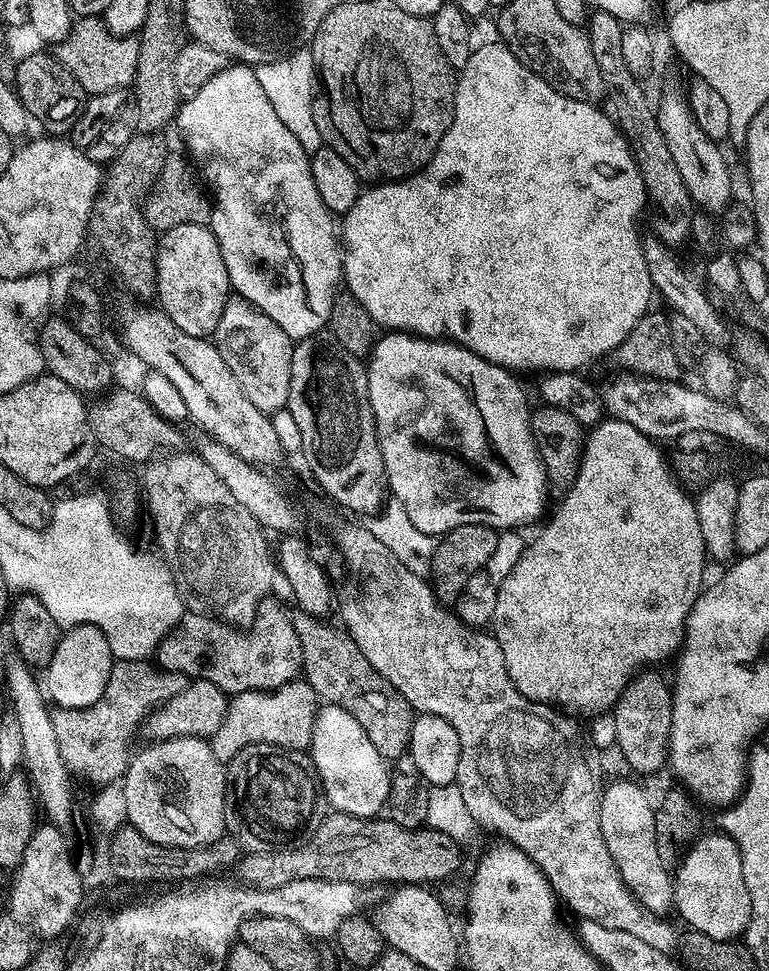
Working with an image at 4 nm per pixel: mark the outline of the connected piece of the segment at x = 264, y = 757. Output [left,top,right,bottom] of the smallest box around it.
[225,744,330,852]

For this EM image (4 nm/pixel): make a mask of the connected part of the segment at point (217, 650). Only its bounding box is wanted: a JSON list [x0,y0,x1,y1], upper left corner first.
[154,598,304,694]

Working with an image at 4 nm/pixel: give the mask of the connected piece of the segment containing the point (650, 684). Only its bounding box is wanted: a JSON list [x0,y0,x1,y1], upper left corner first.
[612,670,672,772]

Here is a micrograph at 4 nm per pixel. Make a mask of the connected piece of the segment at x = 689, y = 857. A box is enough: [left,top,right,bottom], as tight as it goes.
[674,832,752,941]

